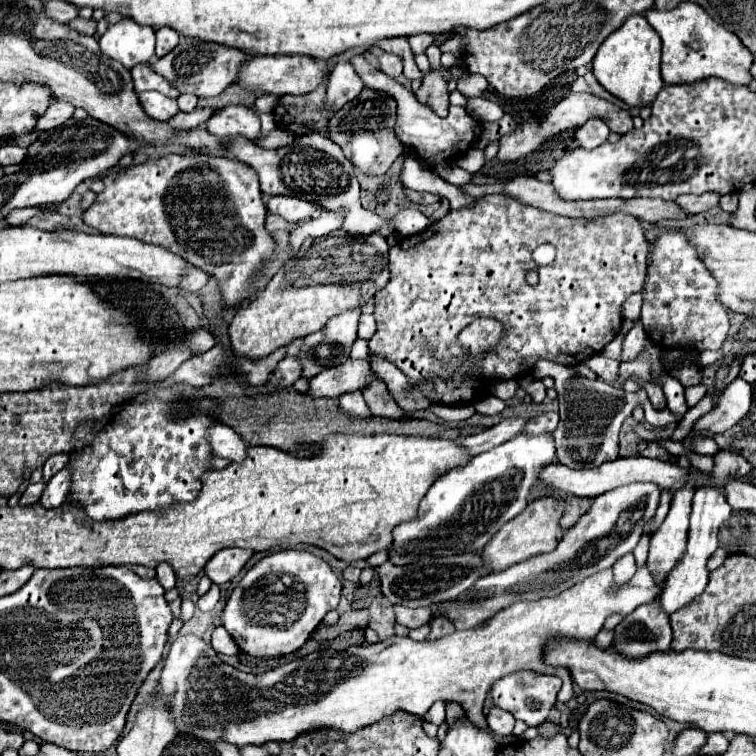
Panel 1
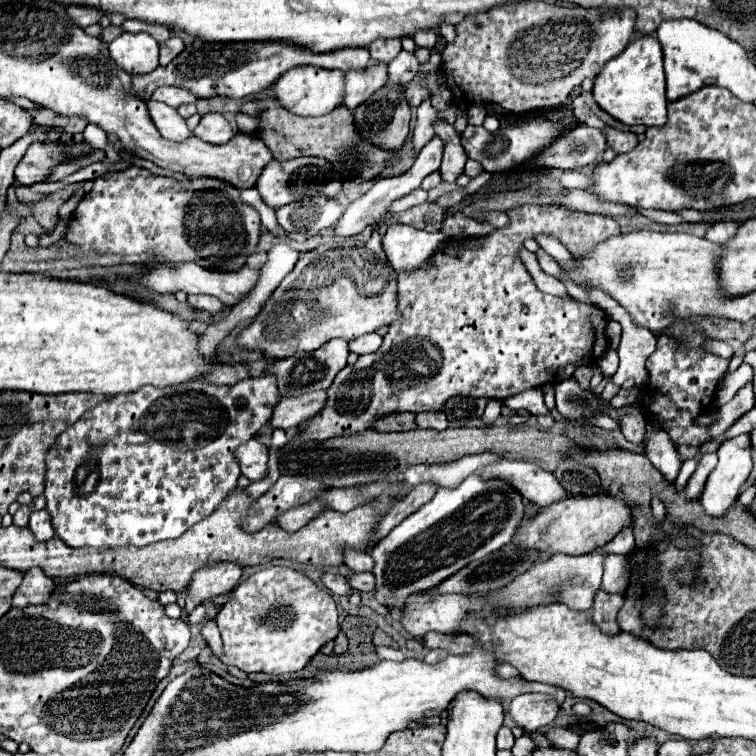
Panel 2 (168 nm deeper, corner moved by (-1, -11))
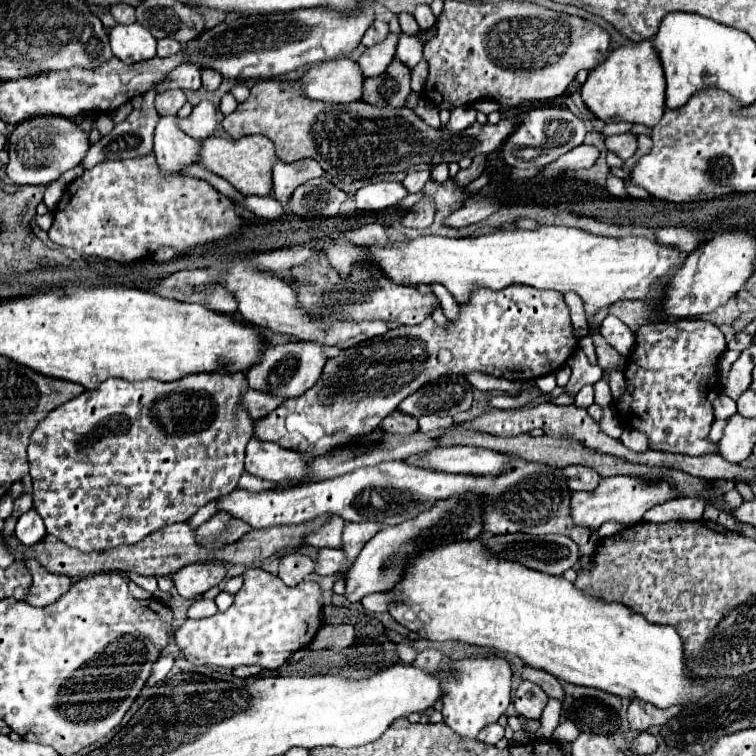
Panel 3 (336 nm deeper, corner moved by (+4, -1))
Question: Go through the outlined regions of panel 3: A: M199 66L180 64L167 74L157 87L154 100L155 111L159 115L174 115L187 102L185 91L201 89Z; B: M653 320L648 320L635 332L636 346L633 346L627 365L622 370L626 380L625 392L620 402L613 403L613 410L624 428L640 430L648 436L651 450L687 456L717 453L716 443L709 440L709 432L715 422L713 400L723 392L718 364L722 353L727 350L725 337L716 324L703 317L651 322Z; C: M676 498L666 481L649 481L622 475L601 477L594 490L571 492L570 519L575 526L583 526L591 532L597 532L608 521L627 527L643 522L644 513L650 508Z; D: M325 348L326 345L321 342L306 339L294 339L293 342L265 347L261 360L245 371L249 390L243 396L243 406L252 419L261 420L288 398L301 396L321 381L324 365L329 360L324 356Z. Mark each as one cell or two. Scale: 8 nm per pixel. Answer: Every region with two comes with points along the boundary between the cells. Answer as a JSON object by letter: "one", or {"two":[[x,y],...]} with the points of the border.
{"A":{"two":[[184,91],[175,88],[157,93]]},"B":"one","C":"one","D":{"two":[[249,389],[252,388],[277,394],[286,399]]}}

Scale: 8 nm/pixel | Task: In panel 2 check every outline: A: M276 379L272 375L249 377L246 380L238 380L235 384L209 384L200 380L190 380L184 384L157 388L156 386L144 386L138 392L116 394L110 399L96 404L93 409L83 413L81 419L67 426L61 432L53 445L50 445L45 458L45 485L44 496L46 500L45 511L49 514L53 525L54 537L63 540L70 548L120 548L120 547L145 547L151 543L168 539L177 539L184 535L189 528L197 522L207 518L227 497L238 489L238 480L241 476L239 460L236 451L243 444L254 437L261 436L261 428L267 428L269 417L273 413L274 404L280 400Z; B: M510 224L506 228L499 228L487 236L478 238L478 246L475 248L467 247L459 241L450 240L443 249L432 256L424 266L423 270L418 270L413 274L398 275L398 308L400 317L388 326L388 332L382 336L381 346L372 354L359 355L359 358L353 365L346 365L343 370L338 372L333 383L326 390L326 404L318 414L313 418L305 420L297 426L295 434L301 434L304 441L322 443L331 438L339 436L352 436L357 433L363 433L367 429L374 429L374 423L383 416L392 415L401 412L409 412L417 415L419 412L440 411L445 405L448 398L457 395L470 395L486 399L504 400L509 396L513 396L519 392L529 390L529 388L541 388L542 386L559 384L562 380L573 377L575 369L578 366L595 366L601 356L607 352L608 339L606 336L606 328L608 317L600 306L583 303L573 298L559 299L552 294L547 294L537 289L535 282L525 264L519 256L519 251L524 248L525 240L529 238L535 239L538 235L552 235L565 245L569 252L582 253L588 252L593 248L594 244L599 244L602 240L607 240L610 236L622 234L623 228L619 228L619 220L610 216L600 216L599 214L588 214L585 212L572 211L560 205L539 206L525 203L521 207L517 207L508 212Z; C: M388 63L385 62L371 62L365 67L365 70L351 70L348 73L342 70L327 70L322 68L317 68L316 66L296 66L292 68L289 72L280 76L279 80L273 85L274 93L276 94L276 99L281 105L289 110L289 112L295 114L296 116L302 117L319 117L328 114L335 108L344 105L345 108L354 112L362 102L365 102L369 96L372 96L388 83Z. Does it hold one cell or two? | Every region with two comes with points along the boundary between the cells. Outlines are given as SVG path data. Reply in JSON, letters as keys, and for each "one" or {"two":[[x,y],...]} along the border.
{"A":"one","B":"one","C":{"two":[[346,73],[342,98],[343,104]]}}

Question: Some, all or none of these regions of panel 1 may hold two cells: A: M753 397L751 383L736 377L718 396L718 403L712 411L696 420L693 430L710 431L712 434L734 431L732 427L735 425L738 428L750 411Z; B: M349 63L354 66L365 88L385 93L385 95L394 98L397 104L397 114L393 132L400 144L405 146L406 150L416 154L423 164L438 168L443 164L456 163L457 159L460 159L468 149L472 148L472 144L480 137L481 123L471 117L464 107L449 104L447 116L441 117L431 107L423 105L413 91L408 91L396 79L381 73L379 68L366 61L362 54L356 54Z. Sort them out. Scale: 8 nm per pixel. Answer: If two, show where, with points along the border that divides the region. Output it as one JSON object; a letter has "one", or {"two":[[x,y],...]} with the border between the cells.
{"A":"one","B":"one"}

